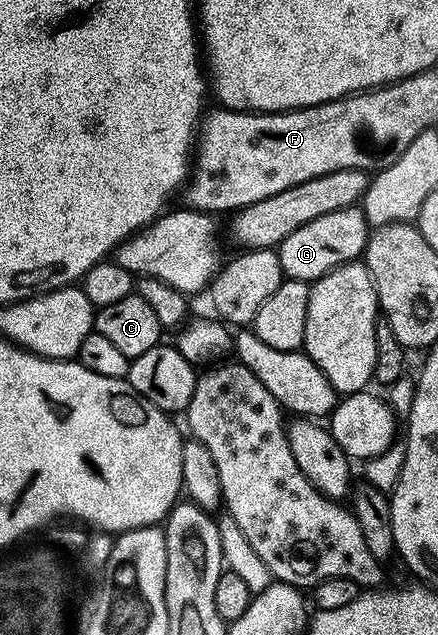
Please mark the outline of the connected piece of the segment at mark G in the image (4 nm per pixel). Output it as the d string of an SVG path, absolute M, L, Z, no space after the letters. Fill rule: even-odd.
M353 205L322 215L292 231L277 246L282 274L287 280L312 283L338 265L357 260L364 252L370 227L361 206Z

